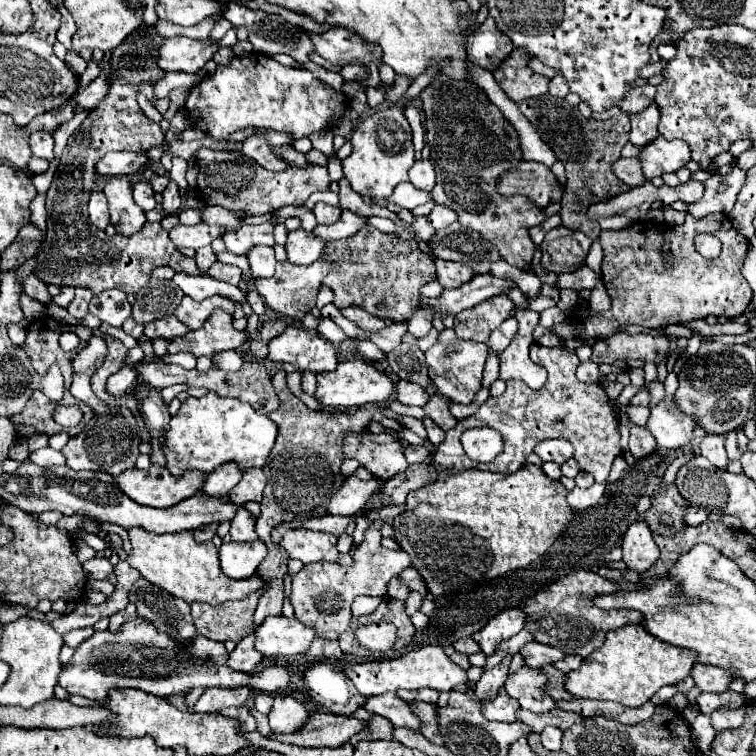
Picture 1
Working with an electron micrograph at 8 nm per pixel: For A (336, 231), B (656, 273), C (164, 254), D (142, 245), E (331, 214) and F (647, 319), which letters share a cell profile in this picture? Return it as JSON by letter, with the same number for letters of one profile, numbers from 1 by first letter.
{"A":1,"B":2,"C":3,"D":3,"E":4,"F":2}

